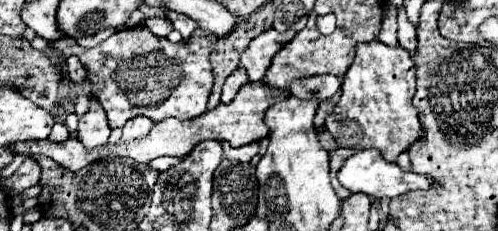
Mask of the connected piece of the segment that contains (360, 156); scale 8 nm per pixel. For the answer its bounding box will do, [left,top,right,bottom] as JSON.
[337,149,435,199]

